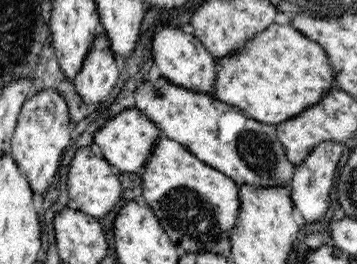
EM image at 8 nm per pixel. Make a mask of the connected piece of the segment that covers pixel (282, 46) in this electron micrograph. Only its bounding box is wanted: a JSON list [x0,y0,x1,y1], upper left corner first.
[214,24,336,126]

